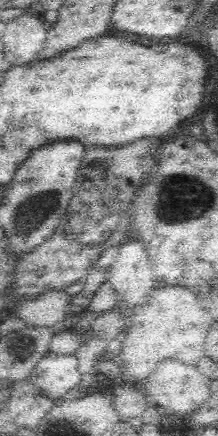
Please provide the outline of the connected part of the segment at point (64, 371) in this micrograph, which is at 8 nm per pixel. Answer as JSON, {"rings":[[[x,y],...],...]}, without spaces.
{"rings":[[[48,350],[34,366],[28,381],[53,401],[65,398],[68,391],[78,388],[83,379],[74,353]]]}

